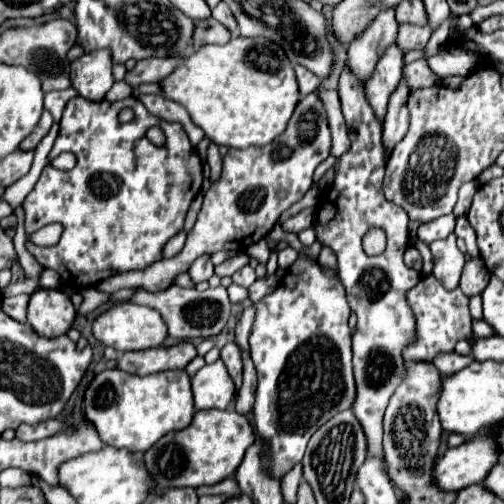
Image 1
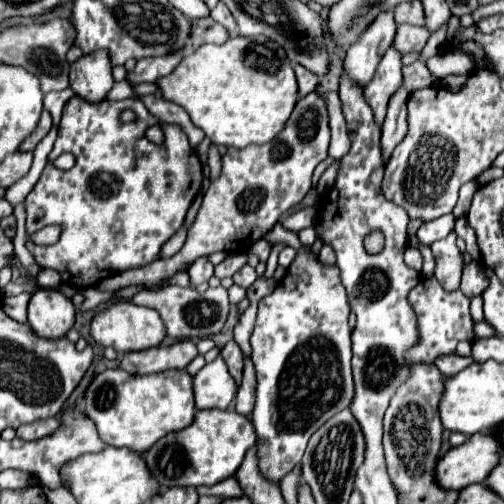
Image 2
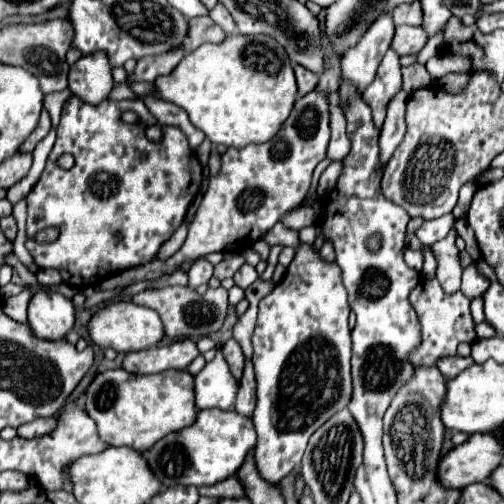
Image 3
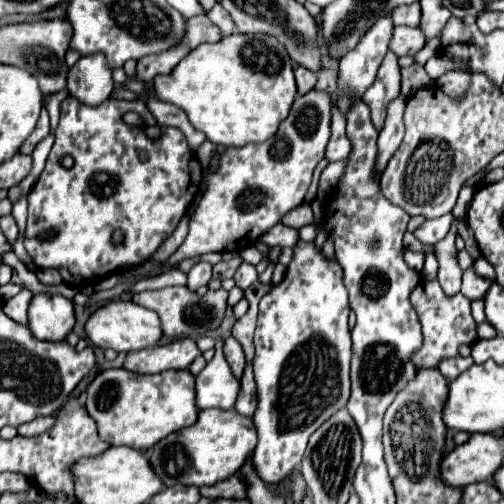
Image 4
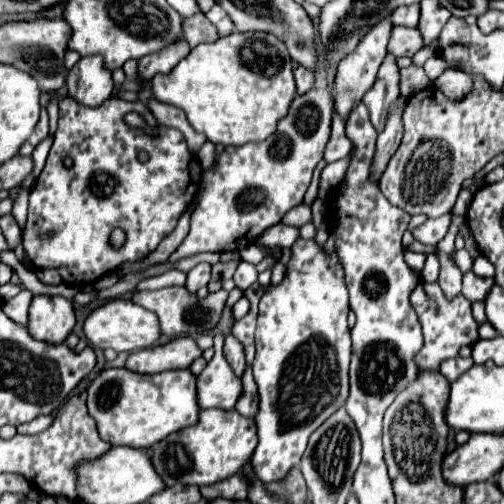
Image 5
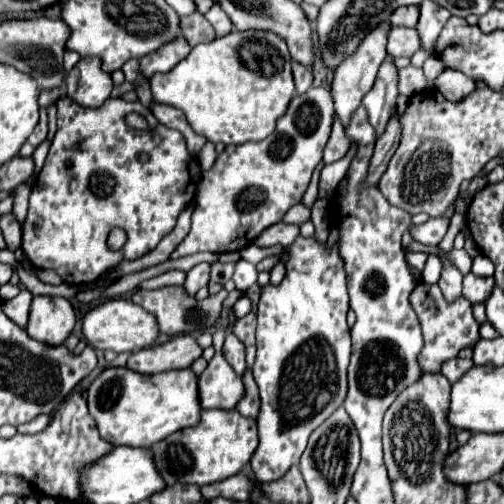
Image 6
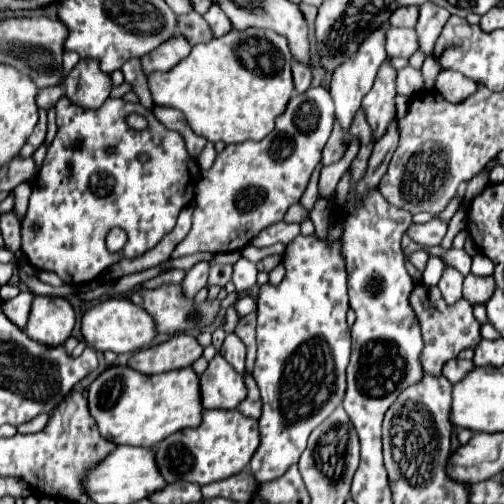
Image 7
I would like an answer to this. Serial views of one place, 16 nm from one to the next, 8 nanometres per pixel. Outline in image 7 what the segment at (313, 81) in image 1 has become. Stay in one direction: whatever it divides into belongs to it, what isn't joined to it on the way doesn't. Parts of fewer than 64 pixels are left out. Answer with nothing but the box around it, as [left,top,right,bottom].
[292,60,312,94]

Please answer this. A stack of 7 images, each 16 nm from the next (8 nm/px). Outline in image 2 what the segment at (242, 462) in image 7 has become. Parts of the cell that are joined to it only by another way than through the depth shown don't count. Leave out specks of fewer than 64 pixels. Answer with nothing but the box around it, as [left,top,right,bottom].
[146,410,256,488]

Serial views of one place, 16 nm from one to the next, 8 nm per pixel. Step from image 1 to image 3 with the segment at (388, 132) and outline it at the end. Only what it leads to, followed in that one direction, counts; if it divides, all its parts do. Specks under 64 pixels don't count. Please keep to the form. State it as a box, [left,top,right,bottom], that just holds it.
[380,90,406,168]

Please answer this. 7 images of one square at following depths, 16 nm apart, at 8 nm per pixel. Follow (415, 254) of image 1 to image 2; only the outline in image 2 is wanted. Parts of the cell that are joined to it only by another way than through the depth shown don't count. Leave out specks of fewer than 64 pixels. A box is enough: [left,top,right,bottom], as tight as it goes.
[404,248,422,270]

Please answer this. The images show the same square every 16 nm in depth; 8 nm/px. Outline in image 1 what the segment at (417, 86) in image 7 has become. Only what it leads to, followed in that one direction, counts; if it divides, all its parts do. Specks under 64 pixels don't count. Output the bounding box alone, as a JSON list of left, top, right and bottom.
[404,60,440,90]

